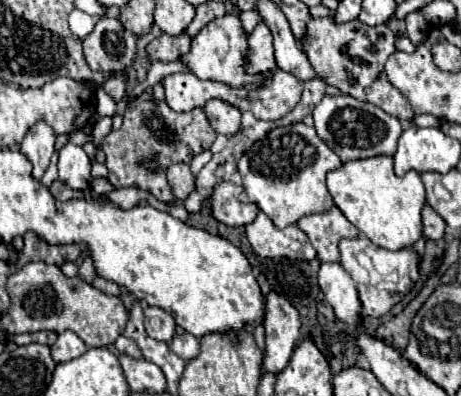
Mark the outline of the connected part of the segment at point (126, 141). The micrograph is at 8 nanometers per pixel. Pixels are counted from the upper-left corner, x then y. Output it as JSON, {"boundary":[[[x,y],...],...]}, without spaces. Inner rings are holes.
{"boundary":[[[147,93],[131,97],[123,113],[123,125],[117,131],[111,131],[103,141],[103,151],[107,155],[107,179],[115,189],[121,187],[139,187],[153,193],[159,201],[173,201],[171,187],[167,183],[165,171],[171,163],[189,163],[195,155],[209,149],[217,133],[207,121],[203,109],[191,109],[189,113],[175,113],[165,101],[155,103]],[[145,159],[155,159],[157,169],[149,169]]]}

